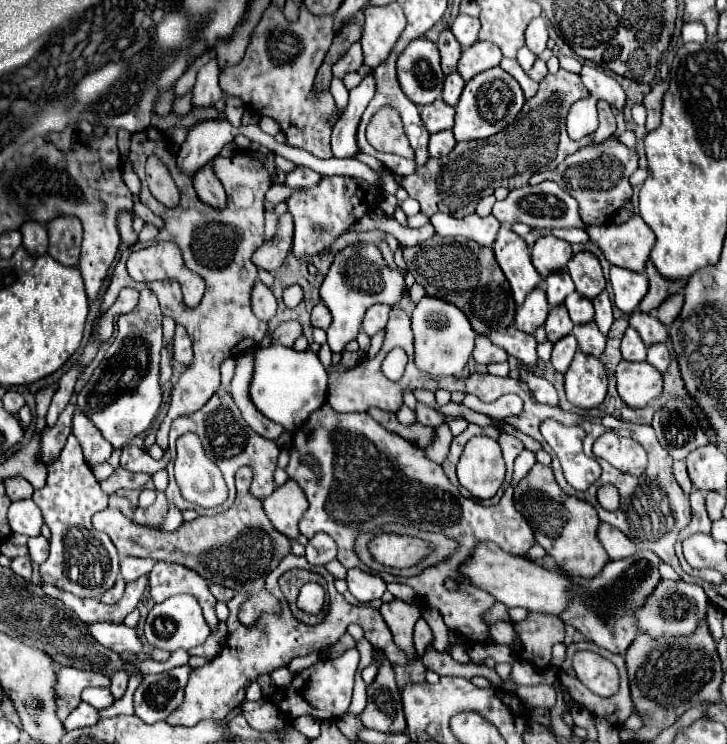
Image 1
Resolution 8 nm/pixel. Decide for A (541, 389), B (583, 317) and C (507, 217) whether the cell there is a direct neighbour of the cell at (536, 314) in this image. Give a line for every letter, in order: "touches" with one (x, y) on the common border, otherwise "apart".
A: apart
B: apart
C: apart

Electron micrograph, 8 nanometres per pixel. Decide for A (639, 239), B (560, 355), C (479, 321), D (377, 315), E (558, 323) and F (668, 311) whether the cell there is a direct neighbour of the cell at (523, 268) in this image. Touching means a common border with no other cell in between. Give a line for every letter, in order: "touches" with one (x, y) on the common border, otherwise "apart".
A: apart
B: apart
C: touches (505, 276)
D: apart
E: apart
F: apart

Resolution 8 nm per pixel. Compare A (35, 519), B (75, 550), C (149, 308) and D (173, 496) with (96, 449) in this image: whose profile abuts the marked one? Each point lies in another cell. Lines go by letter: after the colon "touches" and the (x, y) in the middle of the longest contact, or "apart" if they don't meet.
A: apart
B: touches (82, 450)
C: touches (96, 427)
D: apart

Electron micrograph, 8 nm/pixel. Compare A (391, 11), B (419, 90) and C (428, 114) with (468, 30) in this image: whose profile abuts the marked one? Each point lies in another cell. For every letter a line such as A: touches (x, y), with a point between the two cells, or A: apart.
A: apart
B: apart
C: apart

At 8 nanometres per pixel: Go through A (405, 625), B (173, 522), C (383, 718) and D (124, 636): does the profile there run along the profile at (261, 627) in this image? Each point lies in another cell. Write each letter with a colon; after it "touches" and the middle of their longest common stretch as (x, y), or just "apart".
A: touches (393, 637)
B: apart
C: touches (384, 655)
D: apart

